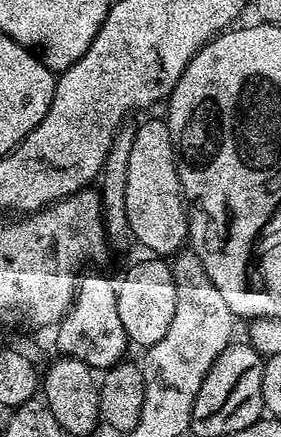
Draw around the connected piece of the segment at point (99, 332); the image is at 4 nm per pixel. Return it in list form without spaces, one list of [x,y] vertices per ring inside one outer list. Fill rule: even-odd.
[[[81,275],[76,282],[76,297],[68,313],[55,325],[55,332],[56,352],[61,357],[77,359],[93,370],[107,370],[121,363],[130,341],[126,330],[122,330],[122,318],[118,318],[114,280],[108,276]]]

